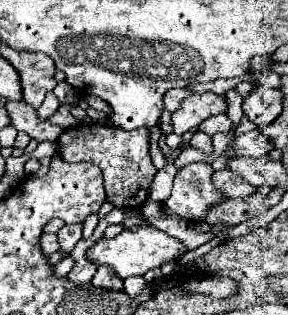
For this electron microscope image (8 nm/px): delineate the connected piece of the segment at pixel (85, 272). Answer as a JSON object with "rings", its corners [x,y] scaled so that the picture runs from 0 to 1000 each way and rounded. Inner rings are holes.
{"rings":[[[333,730],[313,756],[281,759],[243,800],[243,819],[257,825],[257,857],[229,883],[250,889],[257,902],[299,902],[333,867],[337,844],[299,819],[299,800],[306,781],[323,781],[347,749],[354,749],[354,730]]]}

